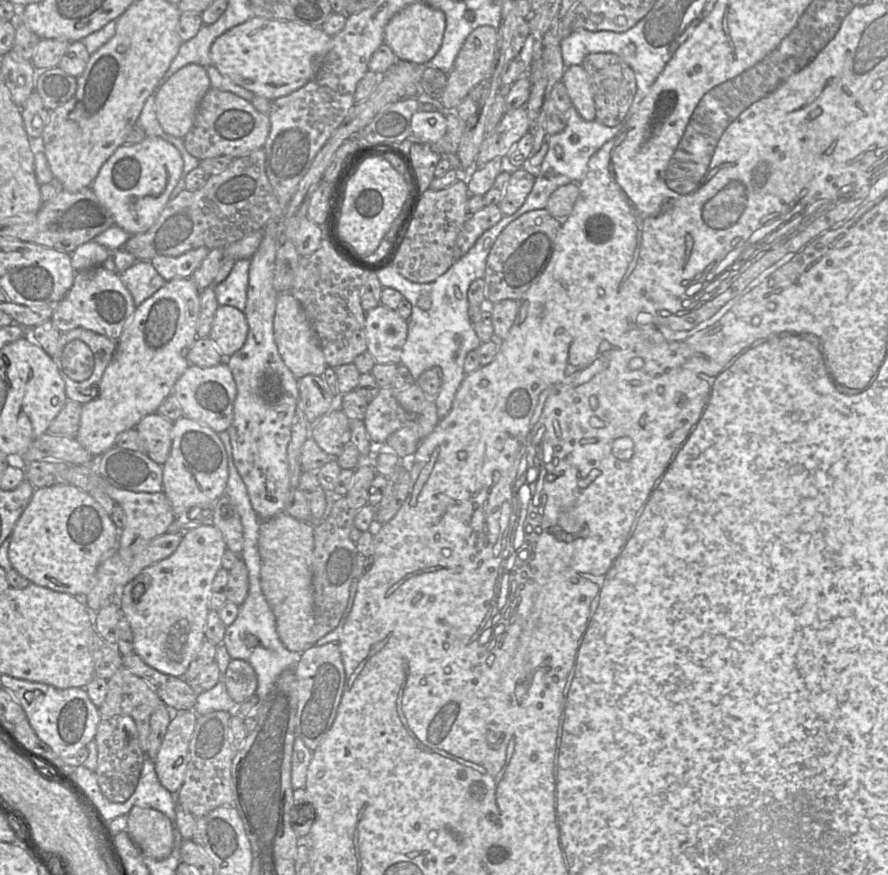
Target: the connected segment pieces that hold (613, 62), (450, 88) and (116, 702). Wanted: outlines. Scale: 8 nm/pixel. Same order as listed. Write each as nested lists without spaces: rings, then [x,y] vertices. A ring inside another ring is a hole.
[[[613,53],[588,54],[581,65],[588,75],[596,110],[595,120],[609,127],[619,125],[627,115],[636,93],[636,78],[633,70],[621,57]]]
[[[489,25],[479,26],[468,35],[455,59],[452,69],[447,74],[446,88],[440,99],[446,110],[455,110],[475,85],[489,78],[497,50],[497,42],[497,29]]]
[[[120,668],[116,673],[108,680],[108,692],[106,694],[105,700],[102,705],[98,708],[99,713],[102,719],[109,719],[114,716],[120,715],[128,715],[133,718],[136,723],[138,737],[139,737],[139,744],[141,750],[145,753],[147,752],[147,745],[148,745],[148,736],[150,733],[150,719],[154,710],[163,703],[158,694],[154,691],[154,689],[142,678],[136,676],[135,674],[131,673],[126,668]]]

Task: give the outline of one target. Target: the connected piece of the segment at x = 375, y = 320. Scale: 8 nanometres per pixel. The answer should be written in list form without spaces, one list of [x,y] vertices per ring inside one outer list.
[[[381,303],[366,312],[367,351],[377,364],[402,365],[400,358],[408,334],[407,320]]]

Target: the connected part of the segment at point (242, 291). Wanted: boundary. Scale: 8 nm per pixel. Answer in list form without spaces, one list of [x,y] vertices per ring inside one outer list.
[[[250,259],[236,261],[229,276],[213,286],[219,306],[233,306],[244,312],[247,302]]]

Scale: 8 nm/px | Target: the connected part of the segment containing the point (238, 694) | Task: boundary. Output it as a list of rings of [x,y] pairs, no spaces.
[[[231,659],[225,672],[225,685],[229,696],[240,704],[256,695],[258,680],[255,670],[245,660]]]

